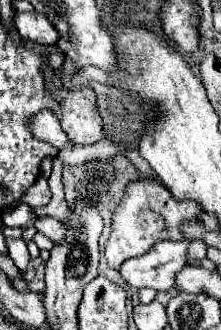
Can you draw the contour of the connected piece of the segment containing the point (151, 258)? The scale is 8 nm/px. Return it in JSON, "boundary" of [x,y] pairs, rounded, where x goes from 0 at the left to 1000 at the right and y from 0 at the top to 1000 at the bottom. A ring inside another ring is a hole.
{"boundary":[[[715,730],[661,773],[561,791],[534,827],[588,870],[769,882],[787,833],[842,803],[842,767],[851,730]]]}

